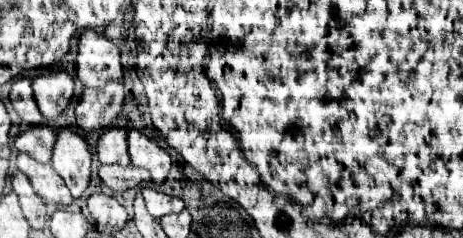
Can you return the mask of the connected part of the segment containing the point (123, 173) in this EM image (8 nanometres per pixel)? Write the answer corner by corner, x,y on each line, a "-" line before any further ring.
101,164
99,166
99,178
115,192
115,194
121,194
129,188
135,188
137,184
145,182
147,178
147,172
139,170
139,168
133,168
133,166
119,166
119,164

